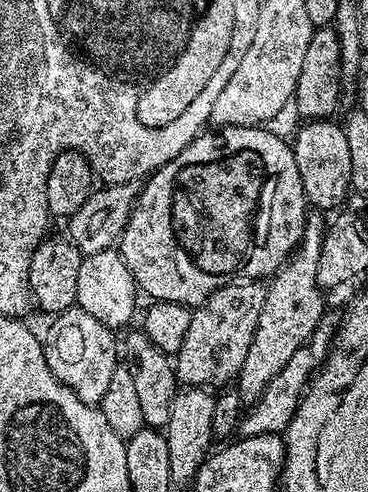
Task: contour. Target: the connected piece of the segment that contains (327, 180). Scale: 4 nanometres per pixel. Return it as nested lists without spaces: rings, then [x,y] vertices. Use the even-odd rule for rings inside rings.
[[[336,120],[305,121],[296,130],[290,145],[298,164],[298,176],[302,176],[305,203],[329,212],[343,206],[351,187],[350,147],[343,125]]]

